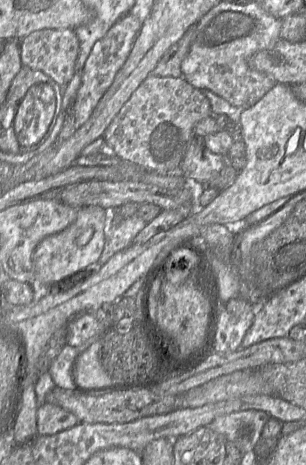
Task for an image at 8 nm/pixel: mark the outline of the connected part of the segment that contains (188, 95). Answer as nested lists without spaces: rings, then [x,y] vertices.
[[[149,74],[122,106],[103,137],[122,160],[156,173],[180,172],[180,163],[195,136],[197,123],[211,115],[208,98],[184,77]]]

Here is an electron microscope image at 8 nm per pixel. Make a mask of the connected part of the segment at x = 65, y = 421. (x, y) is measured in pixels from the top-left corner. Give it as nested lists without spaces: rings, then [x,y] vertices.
[[[44,402],[37,410],[37,435],[54,435],[74,427],[79,423],[77,417],[58,405]]]

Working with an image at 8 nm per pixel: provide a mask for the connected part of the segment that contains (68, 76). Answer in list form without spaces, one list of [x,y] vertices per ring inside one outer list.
[[[41,29],[17,41],[23,66],[42,71],[60,86],[71,81],[79,53],[75,29]]]

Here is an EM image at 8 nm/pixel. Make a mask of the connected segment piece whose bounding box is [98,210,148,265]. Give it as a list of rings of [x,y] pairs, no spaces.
[[[117,210],[111,211],[106,220],[106,241],[98,264],[107,263],[113,255],[131,245],[136,235],[147,224],[148,222],[139,217],[137,213],[123,220],[118,220]]]

